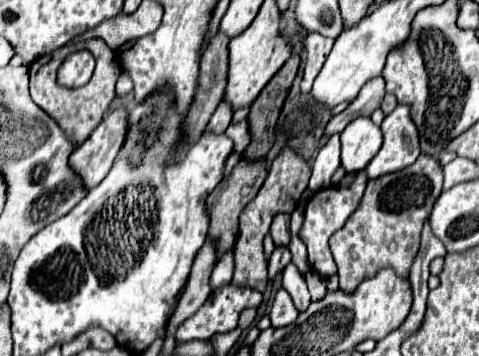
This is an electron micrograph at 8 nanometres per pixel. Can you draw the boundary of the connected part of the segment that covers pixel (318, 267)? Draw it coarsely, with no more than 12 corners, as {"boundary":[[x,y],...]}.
{"boundary":[[366,172],[352,186],[318,190],[300,236],[310,266],[336,272],[328,238],[360,204]]}

